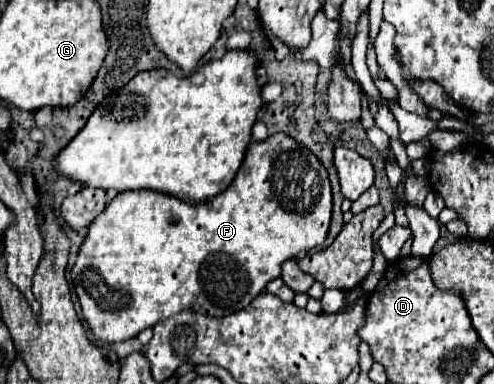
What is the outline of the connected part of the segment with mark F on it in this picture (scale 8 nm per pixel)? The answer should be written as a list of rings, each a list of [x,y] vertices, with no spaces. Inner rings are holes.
[[[276,133],[266,141],[250,143],[232,185],[208,203],[188,205],[178,197],[152,189],[118,193],[92,223],[70,277],[94,335],[108,343],[126,341],[184,309],[224,317],[248,307],[268,281],[280,277],[284,261],[324,243],[330,217],[332,189],[320,159],[292,137]]]

